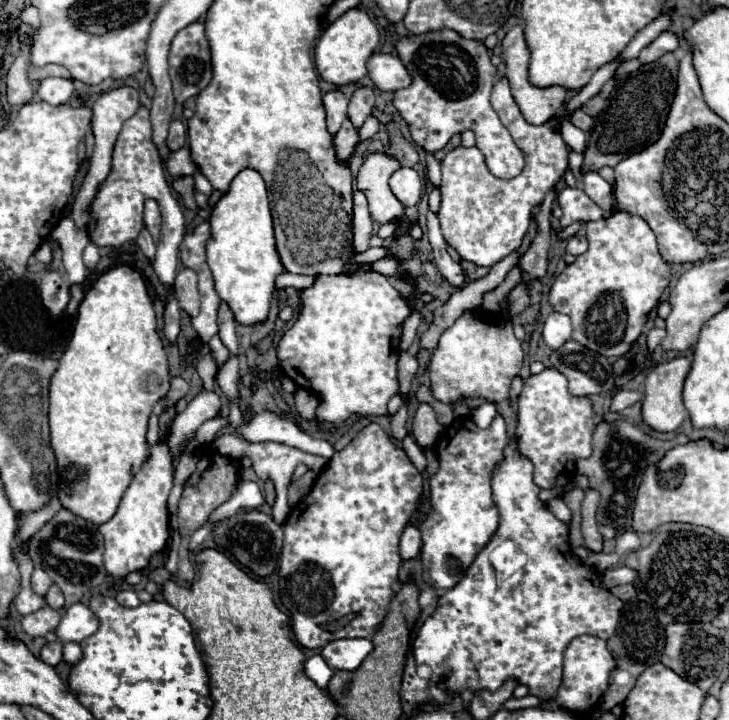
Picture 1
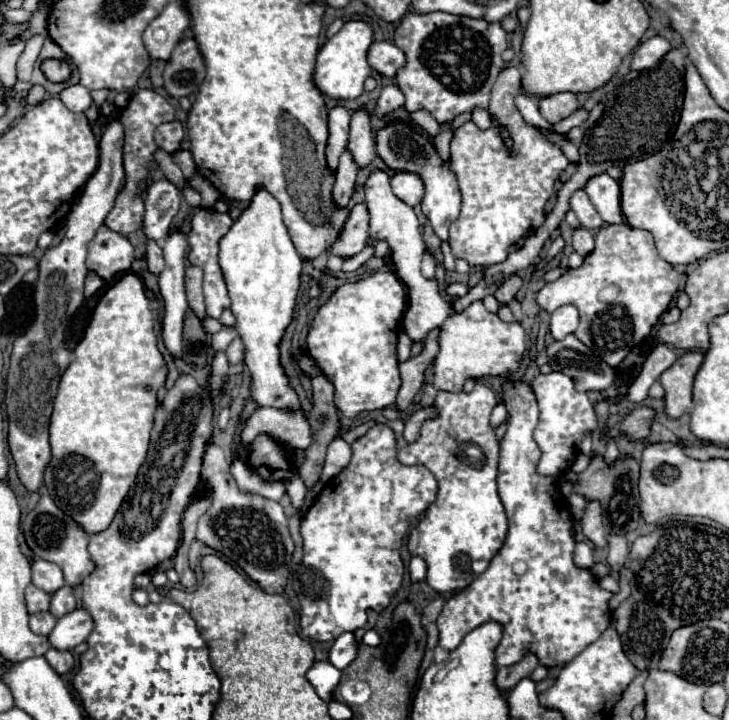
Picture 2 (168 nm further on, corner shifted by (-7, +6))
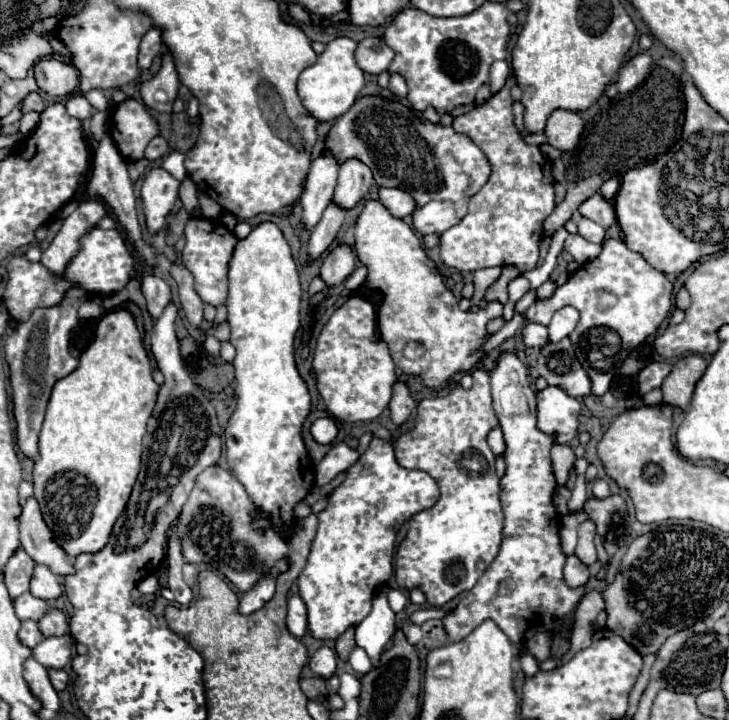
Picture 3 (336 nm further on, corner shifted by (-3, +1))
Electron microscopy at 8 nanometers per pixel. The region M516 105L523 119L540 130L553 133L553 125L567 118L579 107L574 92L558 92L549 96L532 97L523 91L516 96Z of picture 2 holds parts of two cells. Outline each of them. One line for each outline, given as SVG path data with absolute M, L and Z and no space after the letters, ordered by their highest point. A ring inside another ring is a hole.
M523 91L520 96L516 96L516 105L526 122L540 128L540 130L548 130L548 132L551 133L554 132L554 124L547 122L538 110L538 97L532 97L532 95L528 95Z
M558 92L558 94L538 97L538 110L541 116L552 124L564 120L578 107L578 99L574 92Z

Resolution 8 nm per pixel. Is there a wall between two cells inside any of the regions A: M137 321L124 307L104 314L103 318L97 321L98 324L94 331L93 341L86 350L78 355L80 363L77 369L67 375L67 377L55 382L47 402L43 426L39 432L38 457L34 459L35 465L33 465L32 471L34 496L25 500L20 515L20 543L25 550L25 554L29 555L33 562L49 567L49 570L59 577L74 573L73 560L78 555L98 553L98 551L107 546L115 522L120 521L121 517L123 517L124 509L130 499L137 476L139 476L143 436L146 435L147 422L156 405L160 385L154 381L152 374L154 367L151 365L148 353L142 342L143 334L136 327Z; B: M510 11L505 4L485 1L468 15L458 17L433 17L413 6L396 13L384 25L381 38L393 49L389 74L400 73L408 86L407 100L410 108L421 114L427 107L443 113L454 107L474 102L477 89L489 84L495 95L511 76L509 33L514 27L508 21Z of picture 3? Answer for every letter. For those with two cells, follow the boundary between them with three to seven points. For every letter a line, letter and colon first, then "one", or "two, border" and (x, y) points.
A: two, border (34, 496), (33, 498), (39, 507), (40, 515), (50, 531), (54, 542), (72, 560)
B: two, border (506, 60), (497, 59), (490, 65), (488, 83)

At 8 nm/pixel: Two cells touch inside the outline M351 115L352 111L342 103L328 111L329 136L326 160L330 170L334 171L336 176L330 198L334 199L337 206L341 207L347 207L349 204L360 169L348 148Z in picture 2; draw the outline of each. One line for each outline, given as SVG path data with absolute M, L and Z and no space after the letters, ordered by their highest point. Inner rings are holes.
M342 103L328 111L328 142L326 147L327 164L332 171L336 171L341 153L348 147L350 120L352 111Z
M348 147L341 153L339 164L335 171L335 184L330 198L334 199L337 206L346 206L349 204L355 187L356 178L360 167L353 159L353 154Z

